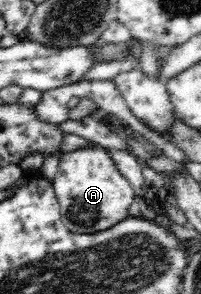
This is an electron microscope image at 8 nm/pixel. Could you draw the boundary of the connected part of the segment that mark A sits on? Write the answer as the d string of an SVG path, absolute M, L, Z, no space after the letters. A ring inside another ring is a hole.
M87 145L60 157L57 174L52 183L60 204L62 222L73 233L105 231L129 217L129 208L135 195L127 179L117 170L109 153L105 147Z

